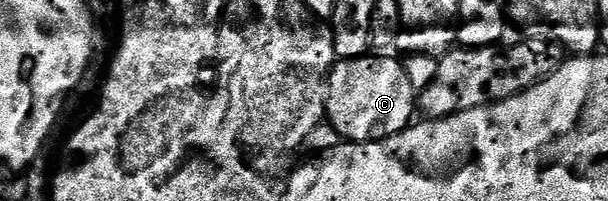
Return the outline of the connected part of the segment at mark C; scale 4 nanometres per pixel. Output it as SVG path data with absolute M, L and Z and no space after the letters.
M388 55L346 57L337 60L328 74L328 121L345 142L380 141L402 133L413 124L418 91L406 79L399 60Z

